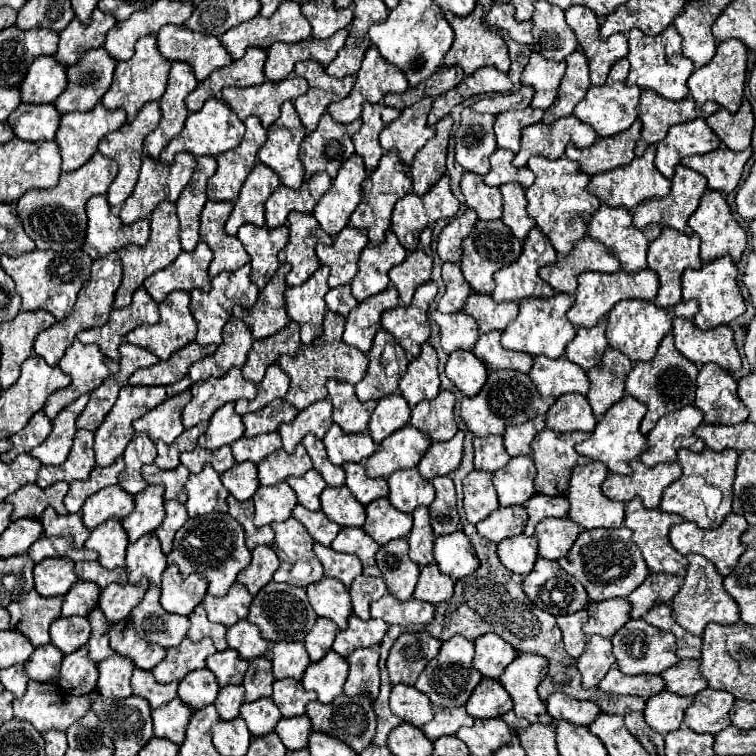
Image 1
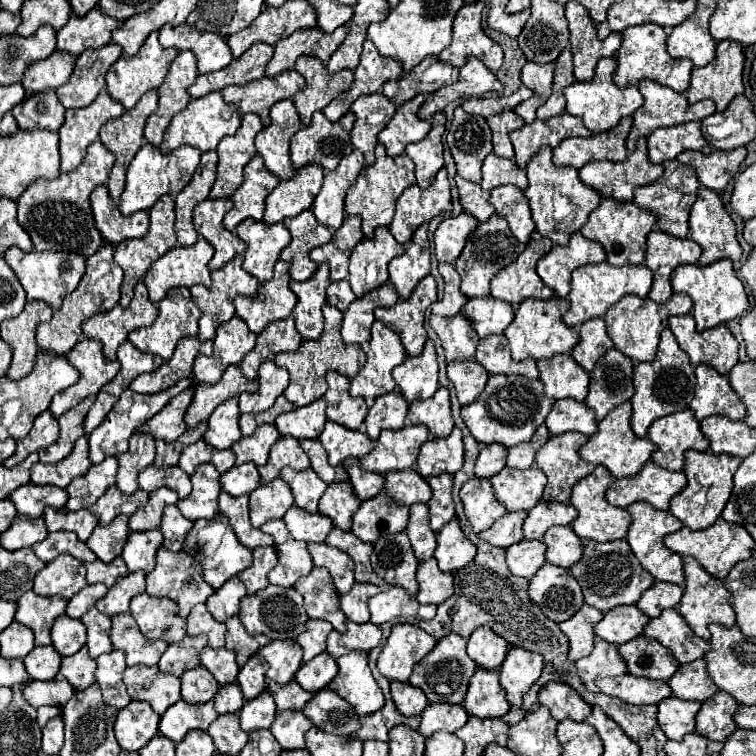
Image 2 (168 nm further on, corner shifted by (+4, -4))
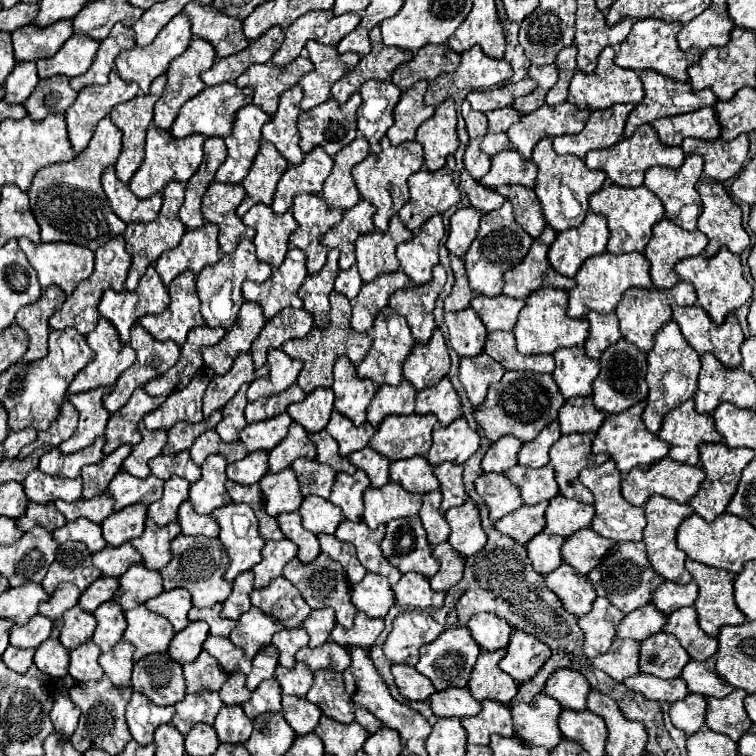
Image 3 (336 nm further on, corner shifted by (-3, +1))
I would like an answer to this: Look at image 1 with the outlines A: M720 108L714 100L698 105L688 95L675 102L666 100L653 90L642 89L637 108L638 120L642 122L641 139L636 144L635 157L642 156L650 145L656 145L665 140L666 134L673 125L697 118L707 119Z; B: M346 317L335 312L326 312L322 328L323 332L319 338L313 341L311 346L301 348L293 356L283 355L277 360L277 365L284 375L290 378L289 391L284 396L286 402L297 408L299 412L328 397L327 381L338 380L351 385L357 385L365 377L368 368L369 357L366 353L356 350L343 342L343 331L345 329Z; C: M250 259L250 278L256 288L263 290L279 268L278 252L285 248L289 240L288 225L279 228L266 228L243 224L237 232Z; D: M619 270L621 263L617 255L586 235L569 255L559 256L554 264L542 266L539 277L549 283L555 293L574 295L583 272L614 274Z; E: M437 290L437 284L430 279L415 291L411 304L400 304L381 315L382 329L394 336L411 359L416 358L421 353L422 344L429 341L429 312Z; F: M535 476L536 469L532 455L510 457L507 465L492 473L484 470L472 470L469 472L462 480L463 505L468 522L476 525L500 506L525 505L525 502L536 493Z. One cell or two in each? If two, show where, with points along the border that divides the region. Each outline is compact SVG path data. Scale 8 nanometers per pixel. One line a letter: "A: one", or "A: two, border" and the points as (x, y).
A: one
B: one
C: one
D: one
E: one
F: two, border (492, 473), (491, 481), (500, 505)

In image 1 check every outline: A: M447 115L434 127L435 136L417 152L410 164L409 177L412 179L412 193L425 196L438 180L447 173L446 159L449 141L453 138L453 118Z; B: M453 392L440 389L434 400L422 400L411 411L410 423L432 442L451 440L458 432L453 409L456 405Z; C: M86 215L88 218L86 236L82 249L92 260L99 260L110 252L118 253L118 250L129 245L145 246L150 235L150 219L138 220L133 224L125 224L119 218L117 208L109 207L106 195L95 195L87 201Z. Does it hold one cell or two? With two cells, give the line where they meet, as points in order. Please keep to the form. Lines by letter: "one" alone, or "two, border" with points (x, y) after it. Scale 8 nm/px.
A: one
B: one
C: one

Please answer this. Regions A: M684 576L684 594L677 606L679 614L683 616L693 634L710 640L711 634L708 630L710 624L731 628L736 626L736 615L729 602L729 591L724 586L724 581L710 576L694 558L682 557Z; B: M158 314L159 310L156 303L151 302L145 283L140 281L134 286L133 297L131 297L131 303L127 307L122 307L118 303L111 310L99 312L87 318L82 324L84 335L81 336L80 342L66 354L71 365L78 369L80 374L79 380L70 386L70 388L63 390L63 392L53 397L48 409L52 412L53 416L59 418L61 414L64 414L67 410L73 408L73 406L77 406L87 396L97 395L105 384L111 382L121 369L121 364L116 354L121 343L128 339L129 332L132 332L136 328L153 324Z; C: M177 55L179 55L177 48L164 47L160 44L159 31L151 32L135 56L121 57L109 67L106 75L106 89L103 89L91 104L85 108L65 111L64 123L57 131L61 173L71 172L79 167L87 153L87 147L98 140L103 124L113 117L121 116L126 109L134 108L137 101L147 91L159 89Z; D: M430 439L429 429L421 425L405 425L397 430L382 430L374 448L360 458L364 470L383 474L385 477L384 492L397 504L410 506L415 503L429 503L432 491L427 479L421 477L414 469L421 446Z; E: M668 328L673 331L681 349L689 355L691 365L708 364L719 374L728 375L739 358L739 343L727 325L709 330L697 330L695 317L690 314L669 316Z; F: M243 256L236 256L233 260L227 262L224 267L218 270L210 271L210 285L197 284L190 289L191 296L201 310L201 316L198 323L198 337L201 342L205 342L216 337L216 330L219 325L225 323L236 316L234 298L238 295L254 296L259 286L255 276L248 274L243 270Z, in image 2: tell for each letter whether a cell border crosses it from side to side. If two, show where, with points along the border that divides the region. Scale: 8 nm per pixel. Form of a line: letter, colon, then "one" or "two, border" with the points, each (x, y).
A: one
B: two, border (83, 336), (96, 338), (102, 344), (104, 355), (108, 359), (117, 361)
C: two, border (106, 88), (106, 91), (125, 109)
D: two, border (413, 467), (388, 471), (384, 475)
E: one
F: one

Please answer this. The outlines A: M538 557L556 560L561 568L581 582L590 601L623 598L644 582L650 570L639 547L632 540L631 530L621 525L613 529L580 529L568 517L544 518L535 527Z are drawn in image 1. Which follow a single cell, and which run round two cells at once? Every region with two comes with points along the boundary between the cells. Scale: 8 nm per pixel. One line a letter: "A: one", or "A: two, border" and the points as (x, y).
A: two, border (581, 530), (566, 554), (557, 560)

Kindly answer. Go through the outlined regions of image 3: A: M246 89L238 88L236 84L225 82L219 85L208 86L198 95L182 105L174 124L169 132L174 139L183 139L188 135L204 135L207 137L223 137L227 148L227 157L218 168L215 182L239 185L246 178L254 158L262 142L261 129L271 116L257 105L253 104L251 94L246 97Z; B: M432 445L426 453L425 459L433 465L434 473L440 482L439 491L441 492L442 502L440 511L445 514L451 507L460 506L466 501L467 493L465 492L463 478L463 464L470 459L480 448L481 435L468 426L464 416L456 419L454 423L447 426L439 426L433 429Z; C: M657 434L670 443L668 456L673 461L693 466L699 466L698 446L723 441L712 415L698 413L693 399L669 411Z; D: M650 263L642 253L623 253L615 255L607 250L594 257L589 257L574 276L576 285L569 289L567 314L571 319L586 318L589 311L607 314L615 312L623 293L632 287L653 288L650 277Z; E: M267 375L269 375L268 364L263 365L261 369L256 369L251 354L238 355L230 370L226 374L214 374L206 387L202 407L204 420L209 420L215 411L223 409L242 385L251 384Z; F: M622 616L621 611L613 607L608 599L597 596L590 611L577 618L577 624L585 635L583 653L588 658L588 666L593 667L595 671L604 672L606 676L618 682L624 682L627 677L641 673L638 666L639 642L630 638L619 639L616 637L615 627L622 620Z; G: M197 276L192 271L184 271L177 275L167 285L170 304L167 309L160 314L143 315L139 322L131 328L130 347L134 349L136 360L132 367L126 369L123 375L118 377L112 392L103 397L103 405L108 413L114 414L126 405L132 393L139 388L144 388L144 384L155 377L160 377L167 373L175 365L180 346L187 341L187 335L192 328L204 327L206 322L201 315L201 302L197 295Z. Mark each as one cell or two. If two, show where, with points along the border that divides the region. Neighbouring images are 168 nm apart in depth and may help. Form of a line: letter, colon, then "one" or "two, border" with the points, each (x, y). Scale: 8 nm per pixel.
A: two, border (252, 104), (244, 105), (235, 114), (231, 131), (225, 138)
B: two, border (462, 465), (446, 461), (433, 467)
C: one
D: one
E: one
F: two, border (616, 637), (604, 652), (588, 658)
G: two, border (138, 322), (156, 339), (173, 340), (179, 346)

